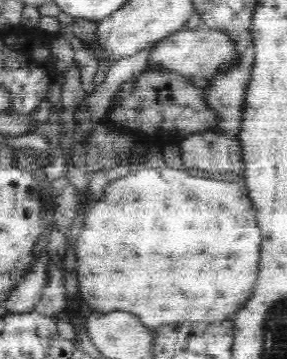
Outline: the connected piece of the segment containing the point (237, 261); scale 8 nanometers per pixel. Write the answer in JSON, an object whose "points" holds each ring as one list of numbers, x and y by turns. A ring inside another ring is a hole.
{"points":[[138,167,130,169,127,178,107,185,105,198,85,218,77,246,78,286,83,300,93,311,104,314,115,310,133,312,153,329,183,322,232,321,237,306,244,306,251,296,260,263,262,234,248,189,237,182,191,175,184,167,141,172]]}

